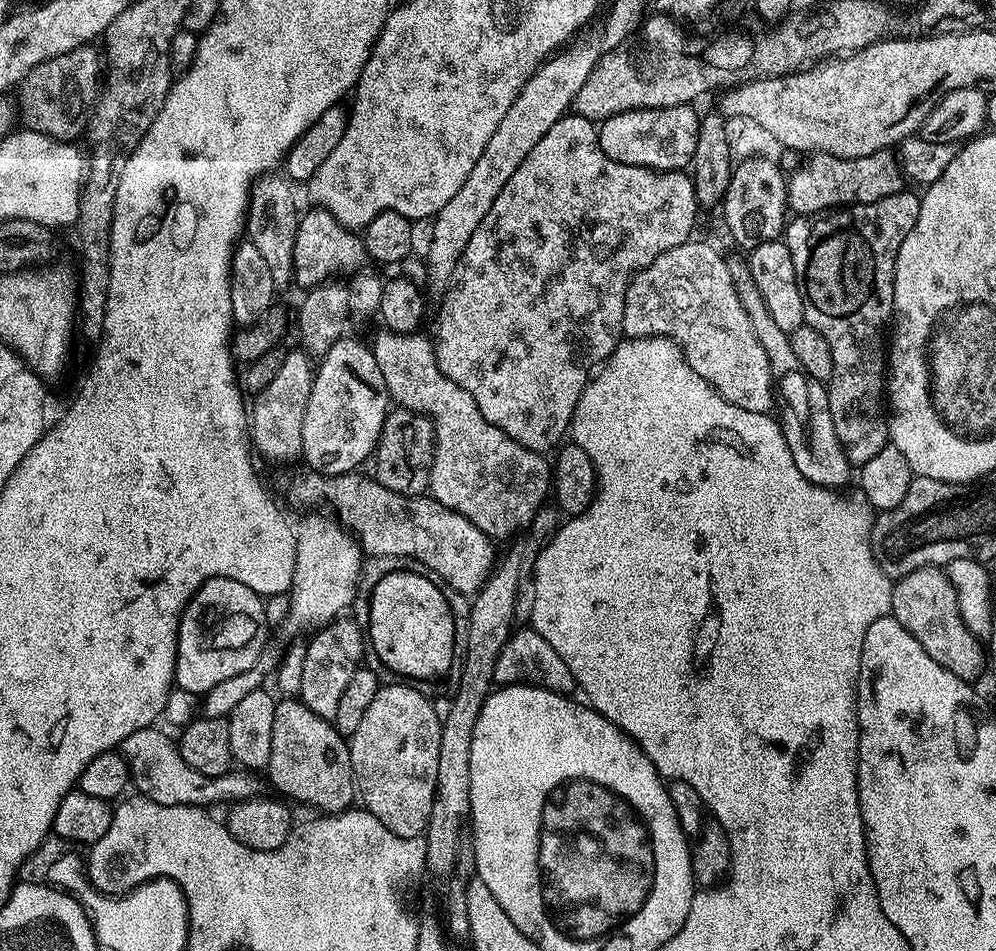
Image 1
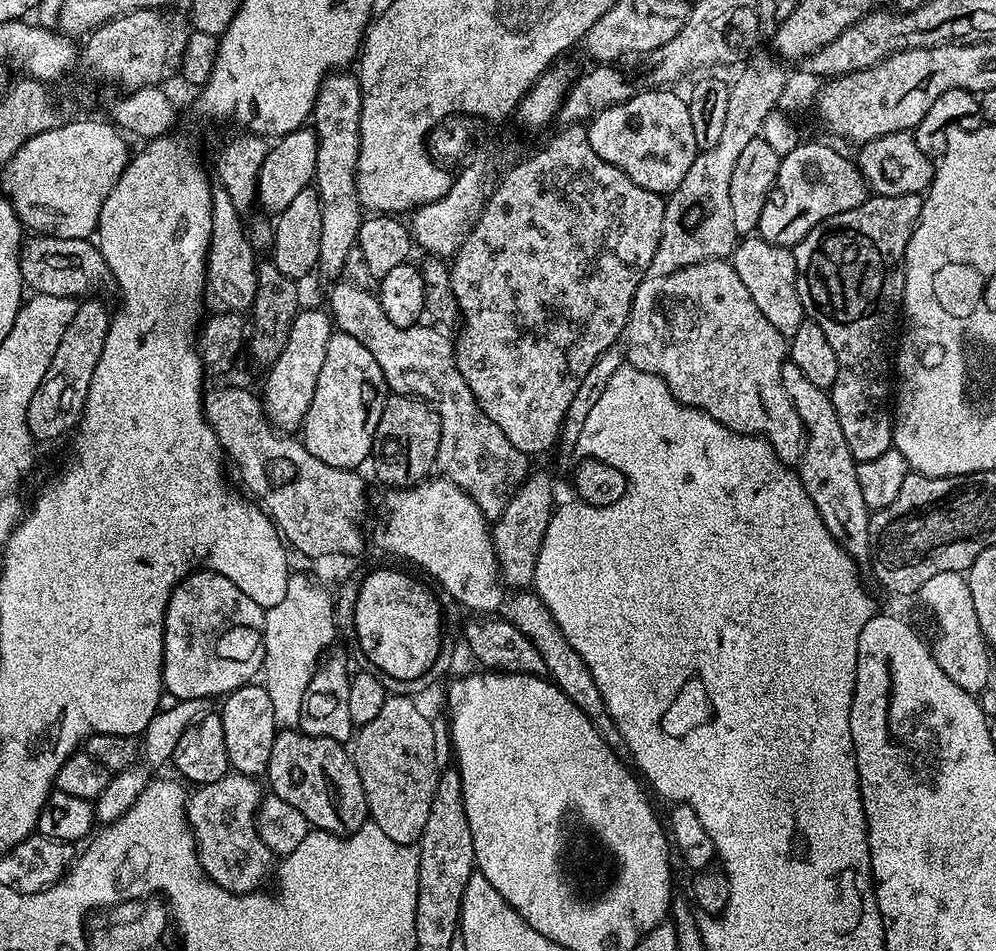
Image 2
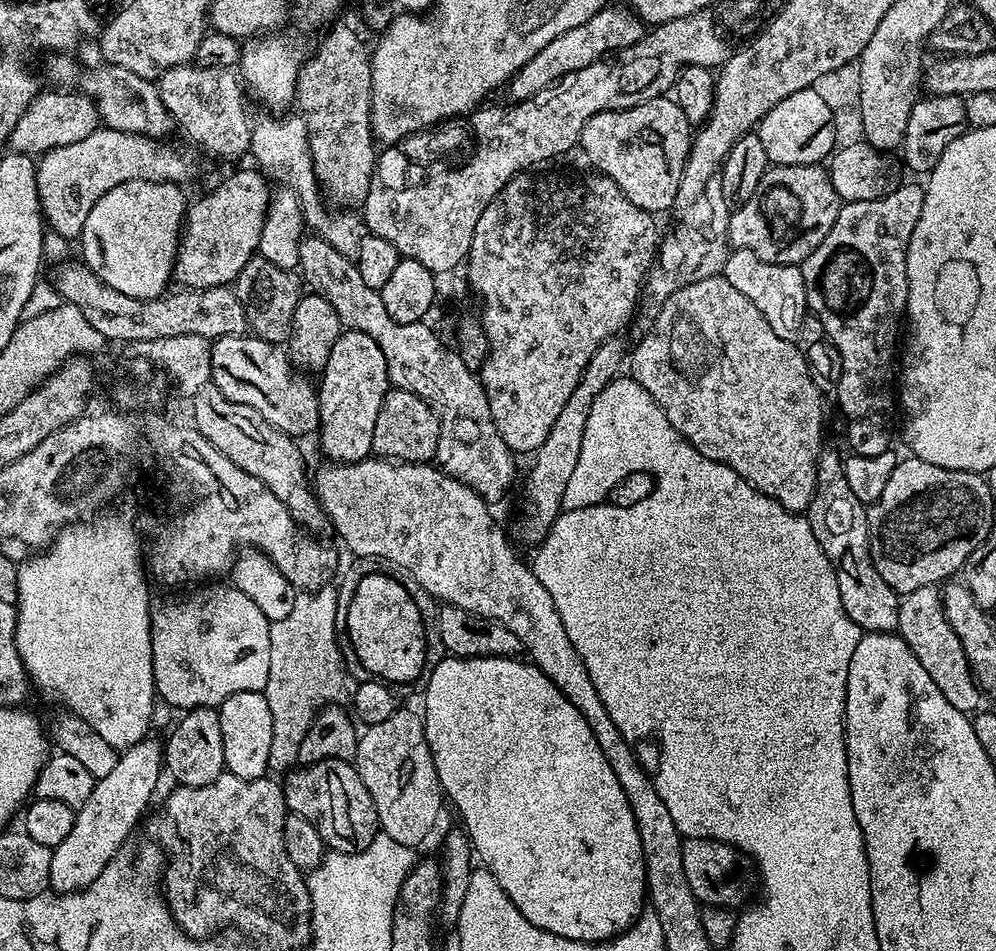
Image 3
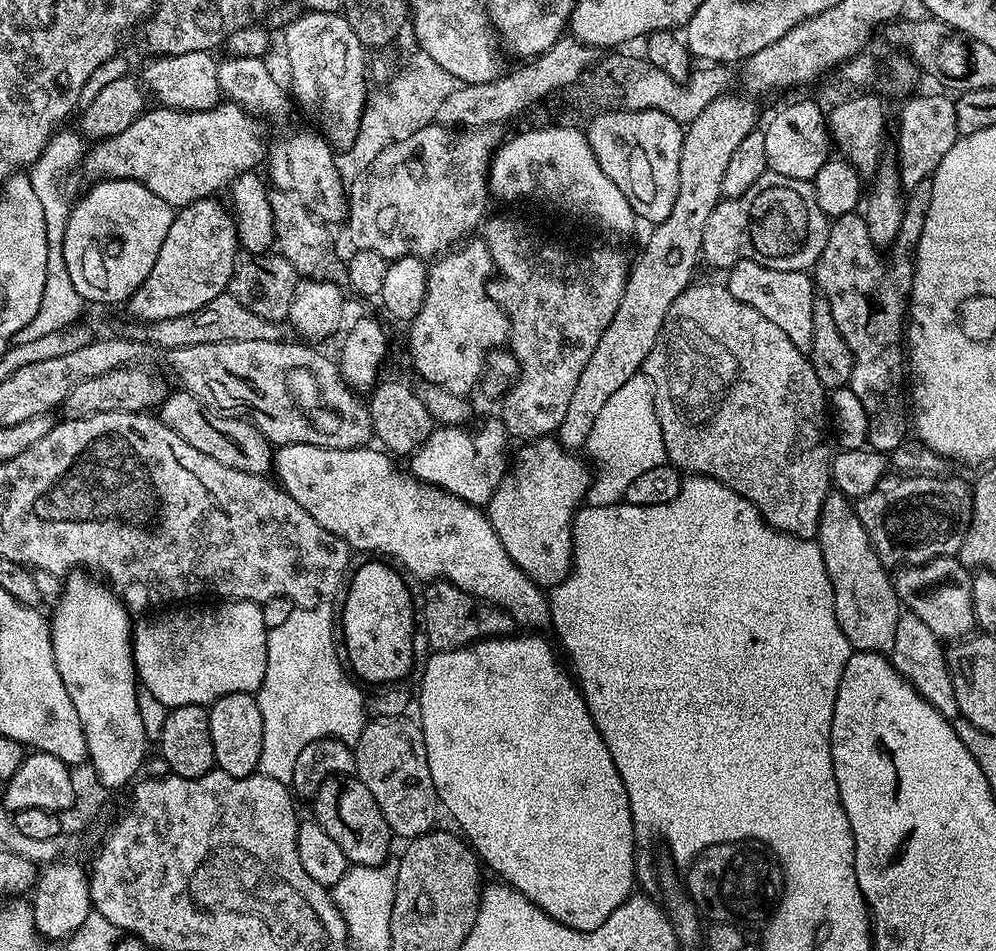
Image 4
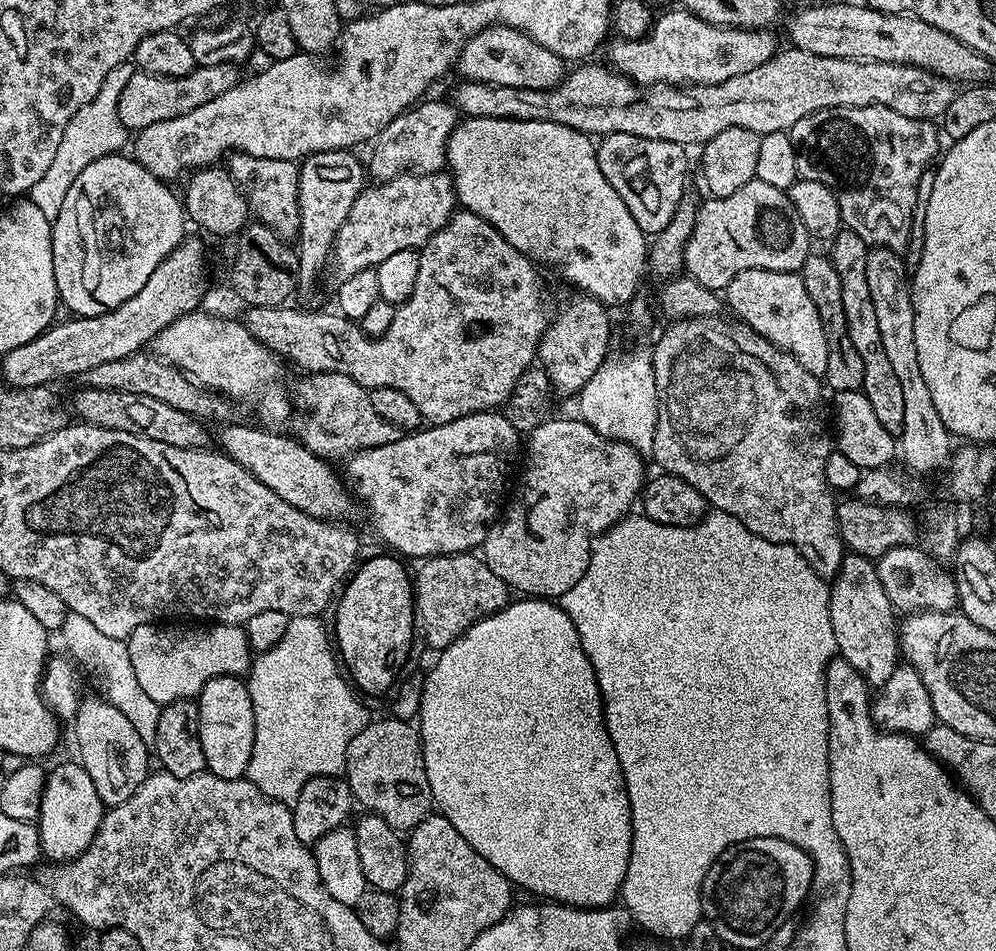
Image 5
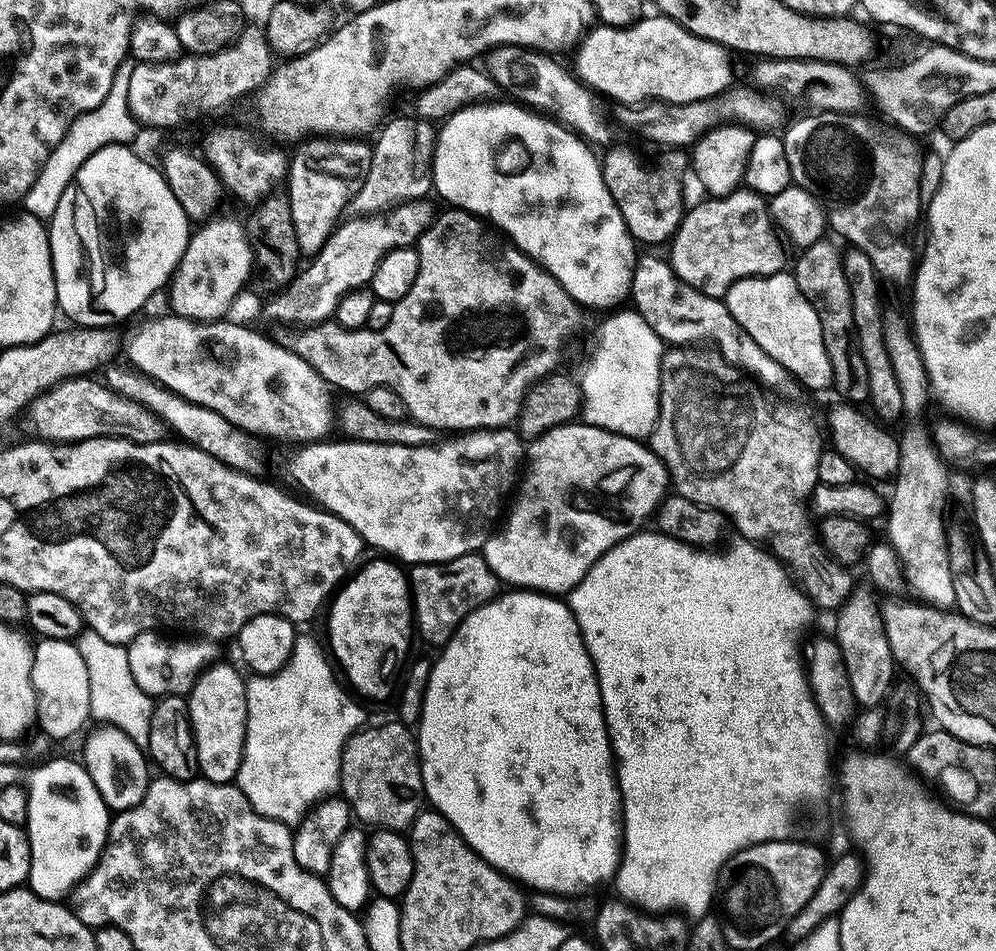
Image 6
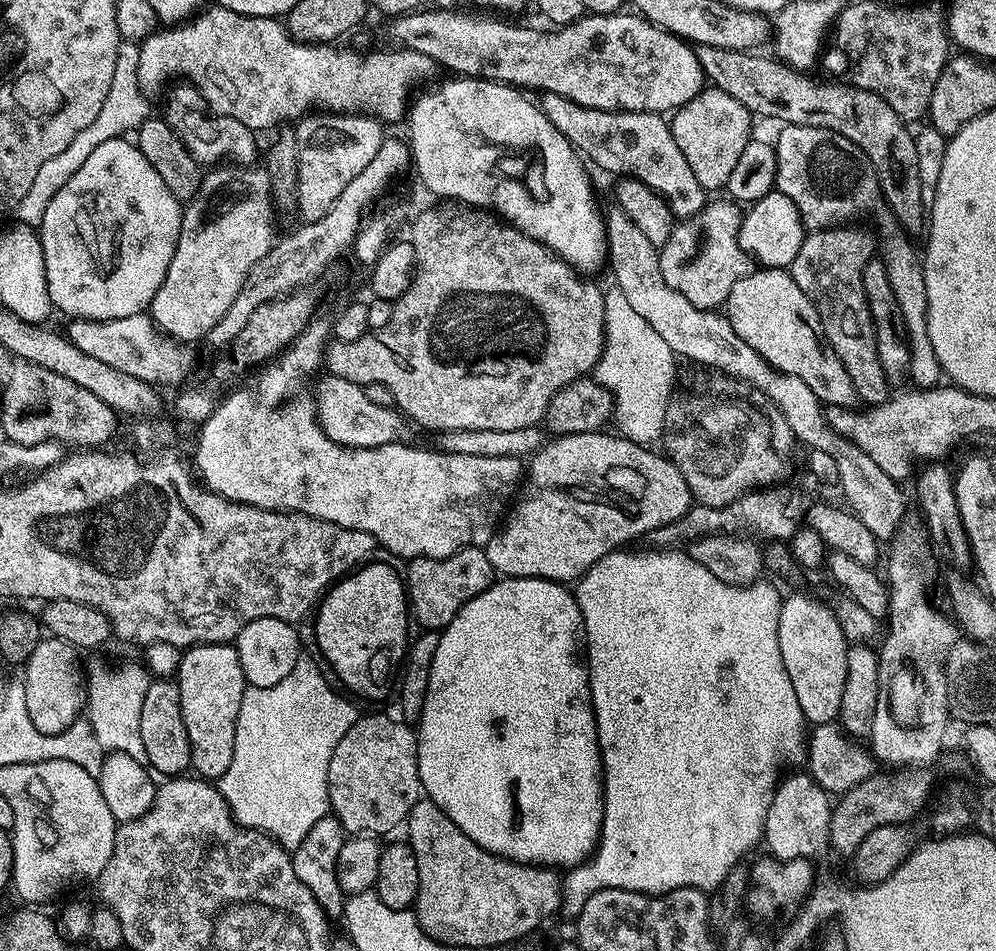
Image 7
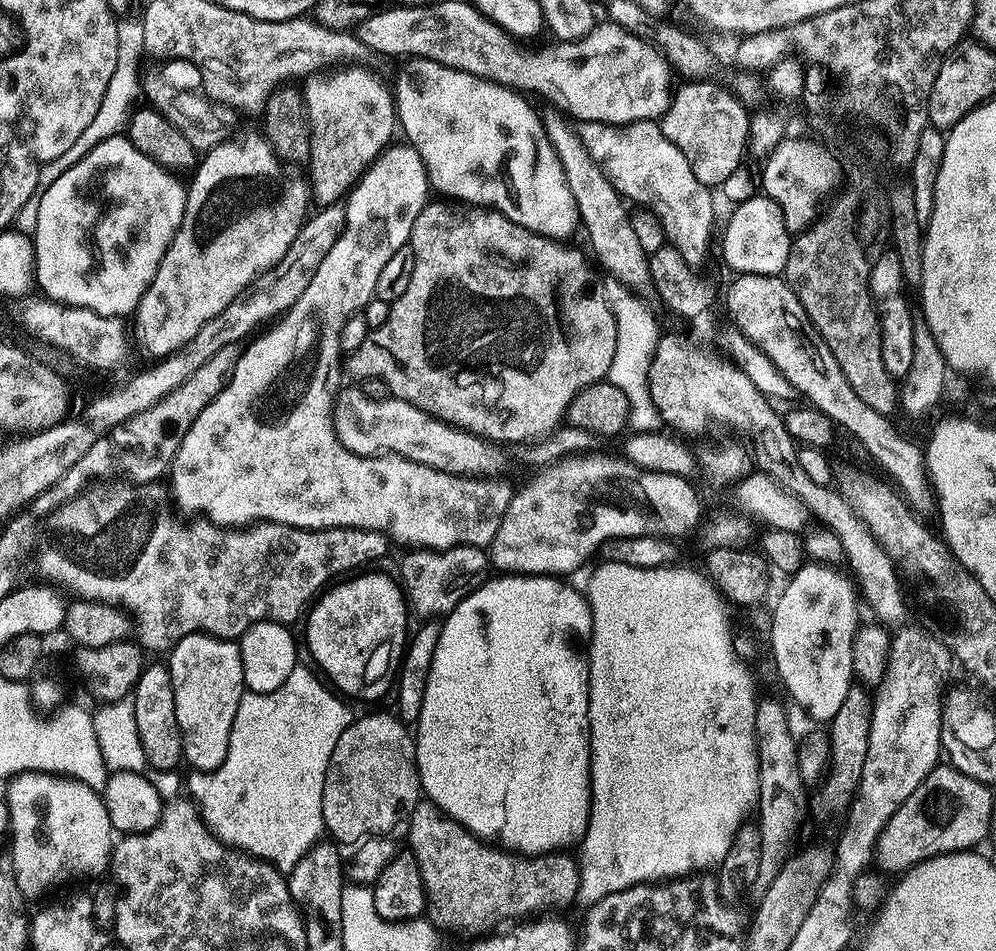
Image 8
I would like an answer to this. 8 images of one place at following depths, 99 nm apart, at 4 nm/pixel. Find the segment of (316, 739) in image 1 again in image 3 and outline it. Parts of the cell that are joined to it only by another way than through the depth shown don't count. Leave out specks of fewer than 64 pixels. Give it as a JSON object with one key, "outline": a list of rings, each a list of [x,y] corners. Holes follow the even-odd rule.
{"outline":[[[319,760],[289,771],[282,780],[284,801],[289,813],[306,818],[333,852],[364,852],[380,831],[370,790],[356,772],[355,763],[346,760]]]}

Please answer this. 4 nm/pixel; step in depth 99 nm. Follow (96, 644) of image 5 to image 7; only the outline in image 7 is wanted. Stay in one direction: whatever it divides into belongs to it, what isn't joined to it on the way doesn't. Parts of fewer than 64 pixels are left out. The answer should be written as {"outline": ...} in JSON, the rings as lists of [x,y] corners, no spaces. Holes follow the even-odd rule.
{"outline":[[[139,663],[124,664],[121,668],[96,668],[86,676],[86,719],[105,753],[121,752],[142,765],[147,765],[146,750],[142,750],[142,701],[150,676]]]}

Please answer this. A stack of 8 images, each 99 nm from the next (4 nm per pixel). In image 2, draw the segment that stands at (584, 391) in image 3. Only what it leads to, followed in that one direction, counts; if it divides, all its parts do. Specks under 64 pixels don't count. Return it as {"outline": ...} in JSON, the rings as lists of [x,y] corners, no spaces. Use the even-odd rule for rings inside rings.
{"outline":[[[533,471],[508,500],[501,516],[495,517],[491,525],[492,545],[500,567],[500,578],[509,589],[524,590],[532,584],[538,554],[546,538],[546,526],[550,526],[554,511],[553,483],[553,477],[548,477],[544,472]]]}

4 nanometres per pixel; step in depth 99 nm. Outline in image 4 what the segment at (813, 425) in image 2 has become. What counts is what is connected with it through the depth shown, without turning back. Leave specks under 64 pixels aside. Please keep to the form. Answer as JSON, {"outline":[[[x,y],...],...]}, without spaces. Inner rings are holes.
{"outline":[[[829,491],[822,506],[818,543],[834,590],[834,610],[842,634],[846,634],[855,651],[891,653],[894,630],[898,630],[902,615],[896,586],[889,569],[872,549],[866,526],[862,526],[853,501],[838,491]]]}

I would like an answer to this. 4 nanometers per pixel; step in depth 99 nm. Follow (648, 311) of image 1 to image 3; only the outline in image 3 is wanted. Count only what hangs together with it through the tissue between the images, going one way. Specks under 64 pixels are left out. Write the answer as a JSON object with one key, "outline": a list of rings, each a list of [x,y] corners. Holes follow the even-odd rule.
{"outline":[[[723,274],[702,278],[700,281],[694,281],[679,287],[672,296],[661,304],[652,321],[654,321],[652,329],[637,342],[636,349],[633,352],[631,349],[631,379],[638,381],[646,391],[651,393],[656,404],[655,407],[666,414],[670,424],[681,432],[707,460],[719,464],[728,464],[748,484],[755,485],[760,492],[764,492],[770,499],[778,501],[788,512],[807,513],[810,502],[816,493],[818,458],[825,447],[825,397],[822,395],[820,388],[814,386],[814,382],[808,373],[808,364],[804,361],[804,354],[799,347],[791,340],[778,338],[778,334],[774,334],[770,322],[766,322],[766,318],[762,318],[762,310],[758,310],[758,306],[754,306],[754,302],[750,302],[750,298],[746,298],[746,294],[742,294],[735,286],[730,286],[730,282]]]}

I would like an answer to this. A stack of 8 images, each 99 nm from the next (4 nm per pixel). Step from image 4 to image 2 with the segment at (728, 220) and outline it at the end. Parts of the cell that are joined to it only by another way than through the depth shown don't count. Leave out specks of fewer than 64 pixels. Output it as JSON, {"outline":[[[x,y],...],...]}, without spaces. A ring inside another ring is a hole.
{"outline":[[[801,142],[794,150],[785,152],[780,157],[776,181],[766,198],[766,206],[762,208],[758,235],[766,242],[793,249],[798,242],[802,242],[802,238],[806,238],[810,230],[814,230],[814,226],[829,220],[831,216],[837,216],[846,210],[854,210],[864,203],[869,195],[870,189],[864,182],[864,176],[853,161],[851,164],[842,153],[835,152],[828,144]]]}

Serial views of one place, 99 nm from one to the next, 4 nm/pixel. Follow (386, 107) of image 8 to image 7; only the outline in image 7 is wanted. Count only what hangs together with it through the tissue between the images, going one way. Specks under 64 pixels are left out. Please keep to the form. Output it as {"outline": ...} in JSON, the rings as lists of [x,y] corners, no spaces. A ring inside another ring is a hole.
{"outline":[[[317,111],[300,117],[295,125],[298,146],[298,186],[294,208],[300,211],[300,220],[307,222],[322,218],[330,206],[346,190],[346,185],[366,170],[366,165],[378,154],[378,146],[386,138],[386,128],[374,116],[347,112]]]}

